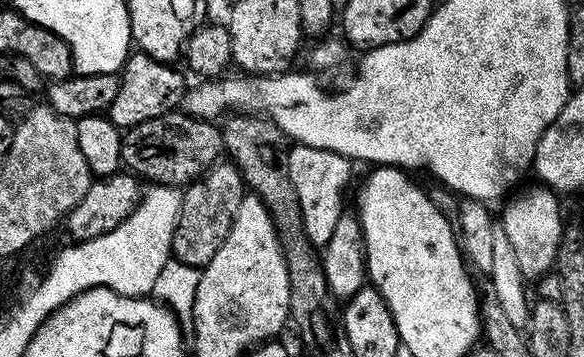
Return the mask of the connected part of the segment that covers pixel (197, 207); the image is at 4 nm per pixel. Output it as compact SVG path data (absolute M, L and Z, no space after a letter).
M219 161L206 168L199 179L182 191L178 226L174 228L173 258L184 265L199 269L205 267L216 249L224 245L224 237L228 237L228 229L232 229L232 221L236 217L236 209L240 209L240 201L246 194L247 185L233 161Z

